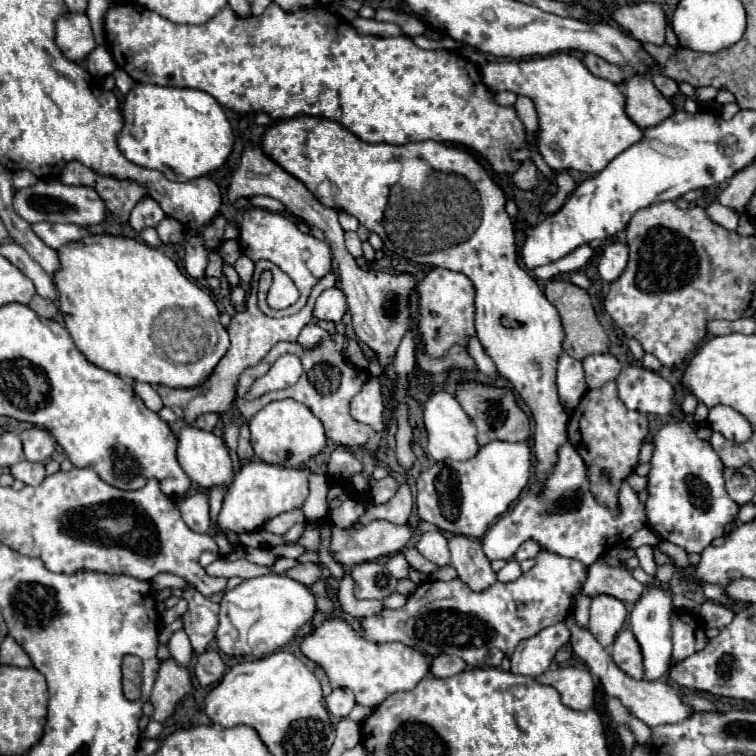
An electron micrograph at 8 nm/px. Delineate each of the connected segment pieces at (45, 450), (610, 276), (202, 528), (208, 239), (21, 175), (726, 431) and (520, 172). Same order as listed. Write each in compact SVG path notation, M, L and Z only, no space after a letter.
M31 427L25 429L21 433L21 441L23 441L23 451L25 457L29 461L47 461L51 457L51 453L55 451L55 439L51 437L49 431L39 429L39 427Z
M619 241L607 243L601 251L601 257L599 257L601 279L609 281L609 283L619 279L623 269L627 267L627 259L629 259L629 247L625 243L619 243Z
M197 491L195 495L189 495L181 499L179 503L181 517L189 525L189 529L197 533L207 533L211 519L209 519L209 493L207 491Z
M219 214L204 231L201 232L205 244L210 249L215 249L223 241L224 229L227 224L227 220L221 214Z
M17 171L15 175L13 175L13 185L15 185L15 189L23 189L23 187L29 187L29 185L35 185L39 179L33 175L33 173L29 173L29 171Z
M727 405L711 407L707 421L709 421L709 427L713 431L719 431L721 435L725 435L727 439L733 439L737 443L747 441L753 433L749 421L739 411L731 409Z
M531 159L523 161L521 167L517 169L515 177L513 177L513 183L519 187L519 189L533 189L535 187L535 175L537 175L537 167L533 165Z

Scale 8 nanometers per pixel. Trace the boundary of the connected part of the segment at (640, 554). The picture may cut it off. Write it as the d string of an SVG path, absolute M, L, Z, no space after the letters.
M643 545L637 549L637 559L641 561L641 567L645 573L649 575L655 575L655 569L657 569L657 563L653 559L653 547L651 545Z

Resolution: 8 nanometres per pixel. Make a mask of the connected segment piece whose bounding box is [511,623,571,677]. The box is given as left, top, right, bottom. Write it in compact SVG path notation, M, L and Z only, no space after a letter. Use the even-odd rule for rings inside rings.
M557 623L541 629L535 637L521 641L511 655L511 673L537 677L549 669L559 647L569 641L569 629L565 623Z

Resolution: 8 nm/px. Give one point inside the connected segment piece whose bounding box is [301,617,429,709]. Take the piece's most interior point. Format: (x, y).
(373, 671)

